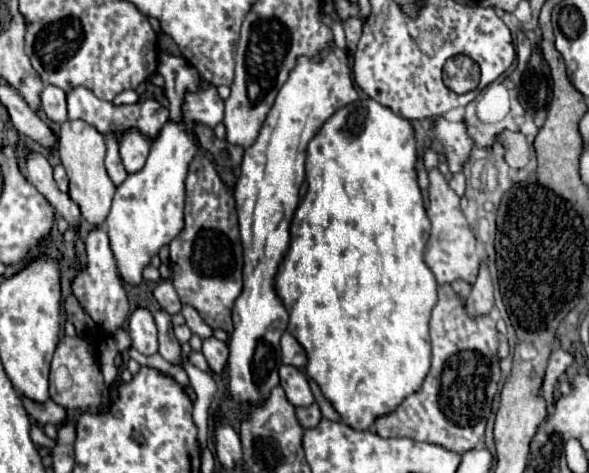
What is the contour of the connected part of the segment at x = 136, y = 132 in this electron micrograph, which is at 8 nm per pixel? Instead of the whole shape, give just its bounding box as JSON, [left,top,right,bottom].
[119,128,149,174]

